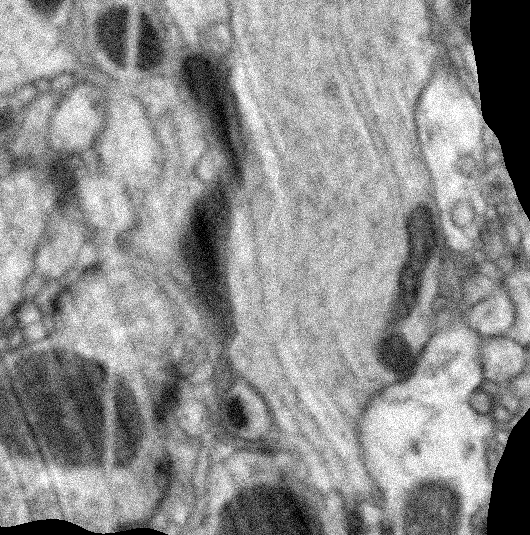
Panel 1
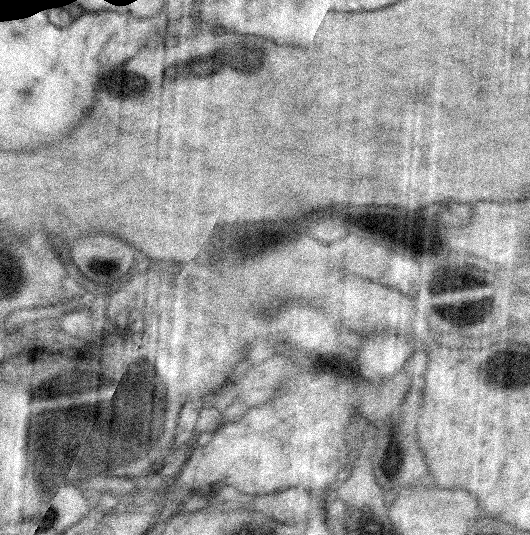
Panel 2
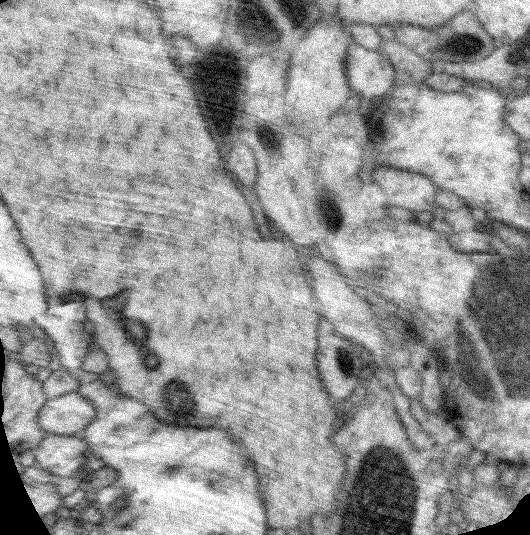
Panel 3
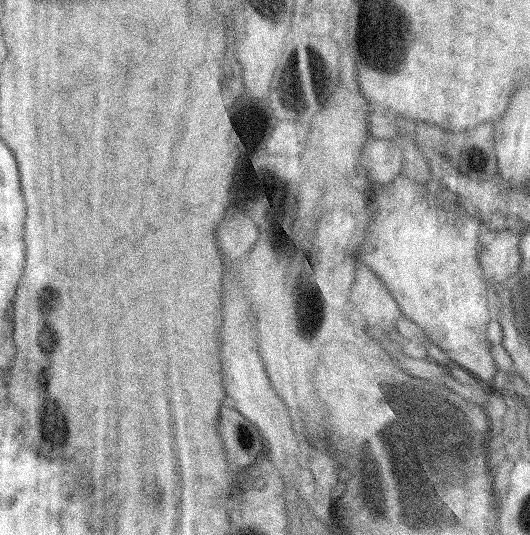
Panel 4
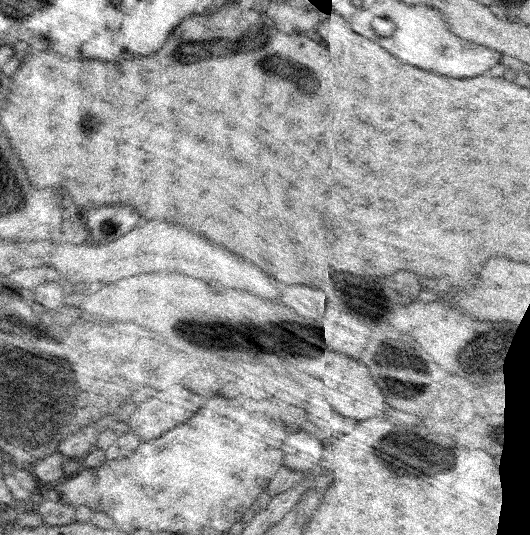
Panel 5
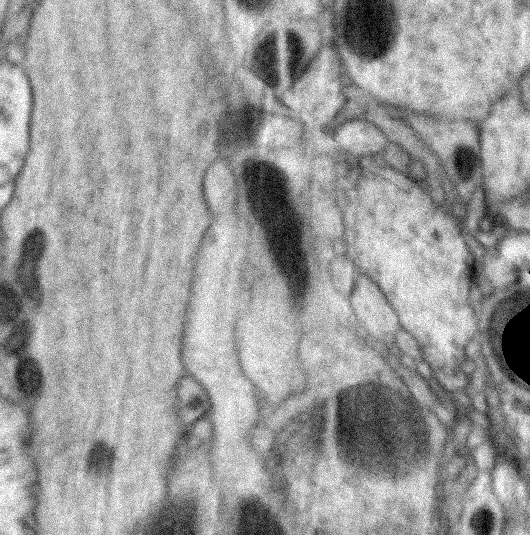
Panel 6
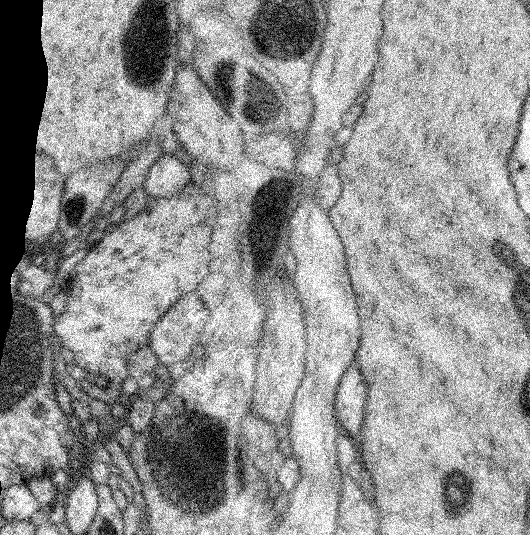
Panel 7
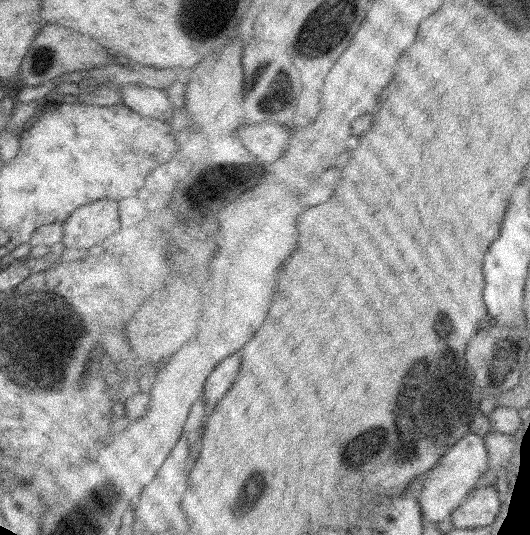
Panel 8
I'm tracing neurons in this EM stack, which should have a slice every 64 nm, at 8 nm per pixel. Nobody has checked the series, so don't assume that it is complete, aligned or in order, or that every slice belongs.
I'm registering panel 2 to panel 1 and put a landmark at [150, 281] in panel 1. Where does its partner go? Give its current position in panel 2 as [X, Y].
[226, 299]

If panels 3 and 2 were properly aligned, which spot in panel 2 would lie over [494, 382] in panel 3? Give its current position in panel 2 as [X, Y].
[55, 400]

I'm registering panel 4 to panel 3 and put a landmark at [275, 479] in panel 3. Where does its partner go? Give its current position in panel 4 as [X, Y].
[129, 522]

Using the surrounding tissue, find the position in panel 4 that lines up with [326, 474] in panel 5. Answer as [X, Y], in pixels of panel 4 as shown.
[402, 126]

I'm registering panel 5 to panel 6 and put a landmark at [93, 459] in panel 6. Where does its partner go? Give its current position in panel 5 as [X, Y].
[87, 116]

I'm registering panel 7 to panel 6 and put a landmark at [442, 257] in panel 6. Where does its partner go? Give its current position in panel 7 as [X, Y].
[103, 271]

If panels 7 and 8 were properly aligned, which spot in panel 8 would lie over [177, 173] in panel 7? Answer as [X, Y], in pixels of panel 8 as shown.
[161, 110]

